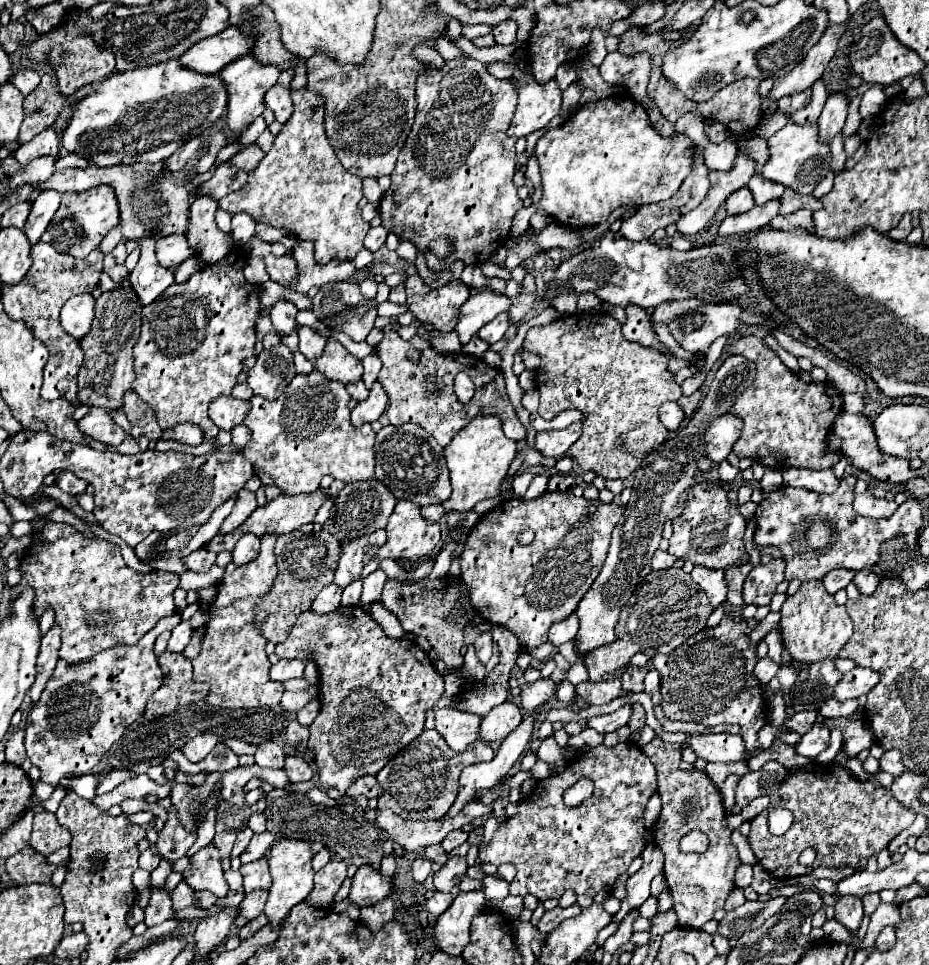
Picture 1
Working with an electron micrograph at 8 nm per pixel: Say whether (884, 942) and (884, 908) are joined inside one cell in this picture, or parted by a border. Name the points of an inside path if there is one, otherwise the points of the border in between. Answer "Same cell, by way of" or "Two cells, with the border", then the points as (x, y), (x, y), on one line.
Two cells, with the border (874, 948), (877, 937), (881, 932), (881, 929), (883, 929), (883, 927), (886, 926), (895, 926)

